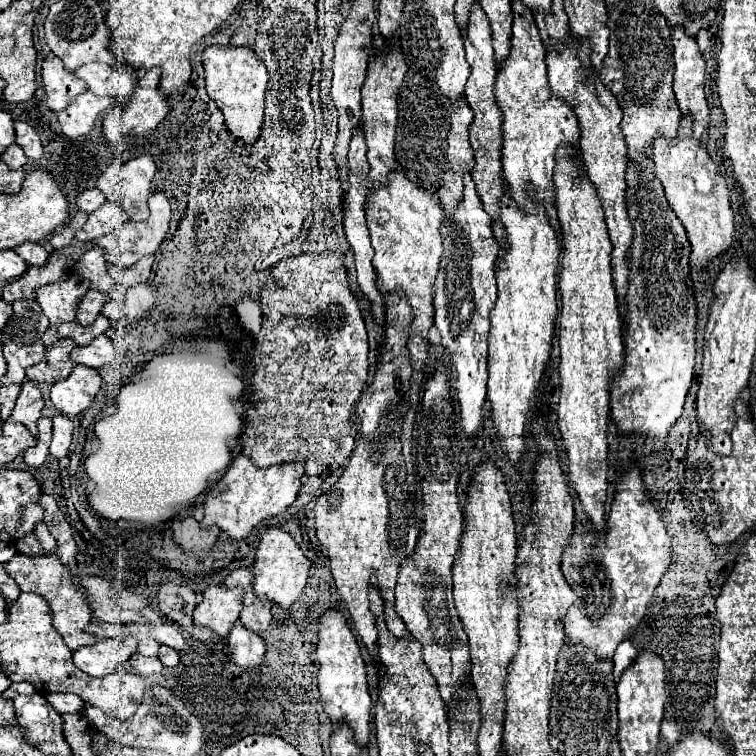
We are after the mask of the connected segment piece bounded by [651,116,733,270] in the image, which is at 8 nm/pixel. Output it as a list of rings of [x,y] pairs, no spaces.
[[[683,116],[673,144],[663,136],[655,138],[651,158],[655,162],[655,174],[665,188],[667,200],[671,202],[671,208],[691,236],[691,264],[695,270],[703,270],[707,262],[711,262],[731,246],[733,212],[727,180],[721,176],[707,148],[703,148],[703,144],[693,138],[691,126],[693,120],[689,116]]]

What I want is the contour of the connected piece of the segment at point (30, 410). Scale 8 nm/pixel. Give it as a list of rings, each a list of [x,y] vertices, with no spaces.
[[[25,380],[21,384],[21,392],[17,396],[17,404],[13,410],[11,420],[21,422],[23,426],[27,426],[27,430],[37,436],[37,420],[41,418],[41,410],[43,410],[43,394],[37,388],[35,382]]]

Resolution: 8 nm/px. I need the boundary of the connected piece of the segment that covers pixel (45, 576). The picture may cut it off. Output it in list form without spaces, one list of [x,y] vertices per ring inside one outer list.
[[[15,554],[9,562],[3,564],[3,568],[5,568],[5,572],[7,572],[15,582],[17,582],[17,586],[19,586],[21,592],[35,592],[35,594],[39,594],[39,596],[41,596],[41,598],[51,606],[53,626],[55,626],[55,630],[61,634],[61,638],[63,638],[63,642],[67,644],[69,650],[75,652],[77,648],[81,648],[81,646],[85,646],[85,644],[95,644],[95,642],[97,642],[97,638],[95,638],[93,634],[87,632],[87,625],[91,623],[92,612],[86,595],[80,588],[75,587],[72,571],[64,564],[61,564],[57,555],[52,554],[43,556],[43,558],[27,558],[25,554]]]

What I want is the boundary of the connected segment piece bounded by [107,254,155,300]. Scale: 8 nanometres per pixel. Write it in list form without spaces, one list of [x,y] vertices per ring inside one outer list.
[[[155,254],[143,256],[141,260],[137,260],[135,265],[129,268],[117,268],[115,264],[108,263],[109,275],[114,279],[115,286],[108,292],[109,300],[121,300],[127,292],[127,288],[139,284],[139,282],[147,282],[155,262]]]

